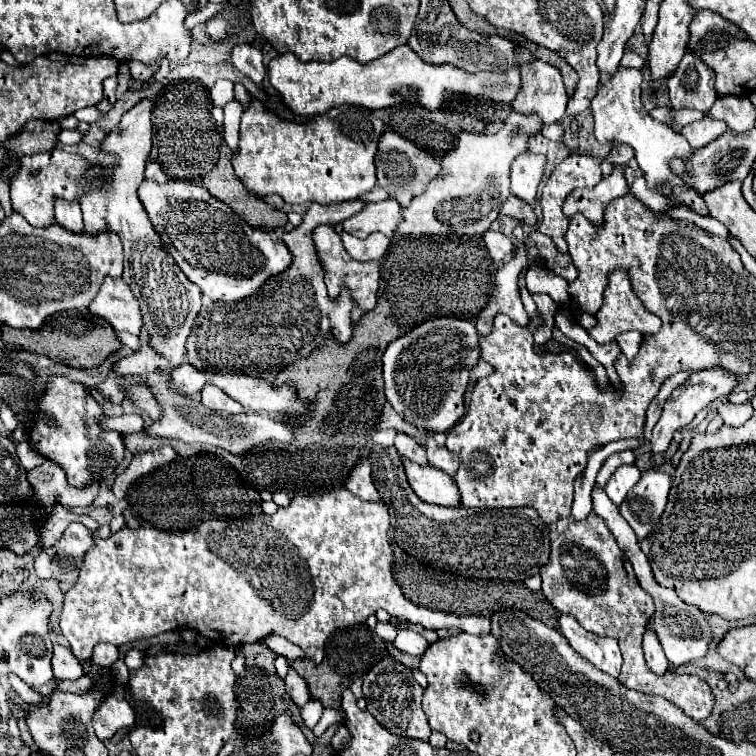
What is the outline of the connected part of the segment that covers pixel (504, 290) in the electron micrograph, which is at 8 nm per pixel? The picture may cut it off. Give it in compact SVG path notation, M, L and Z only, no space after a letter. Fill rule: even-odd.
M518 247L516 257L504 263L494 277L494 291L488 301L488 305L478 313L476 317L476 329L480 335L488 335L492 329L492 319L498 313L508 315L512 321L518 325L528 325L528 315L524 311L522 299L520 299L520 289L518 289L518 275L524 271L528 265L526 259L526 249Z

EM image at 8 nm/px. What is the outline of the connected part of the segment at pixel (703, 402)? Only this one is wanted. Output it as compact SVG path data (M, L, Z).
M712 367L712 369L704 369L704 371L696 371L690 375L690 379L686 383L682 383L680 387L676 387L676 391L670 395L670 399L666 399L664 409L662 409L662 417L660 421L654 425L652 429L652 439L650 439L650 447L654 453L664 453L672 441L672 435L676 429L686 427L694 415L704 409L708 403L728 397L728 393L732 393L738 385L738 379L734 373L728 373L722 367Z

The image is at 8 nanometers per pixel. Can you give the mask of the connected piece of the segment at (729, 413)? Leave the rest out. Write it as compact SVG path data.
M724 401L724 403L718 405L718 415L720 415L720 417L724 419L724 423L730 425L730 427L740 427L740 425L744 425L744 423L750 419L752 413L754 413L754 409L752 409L750 403L732 405L732 403Z

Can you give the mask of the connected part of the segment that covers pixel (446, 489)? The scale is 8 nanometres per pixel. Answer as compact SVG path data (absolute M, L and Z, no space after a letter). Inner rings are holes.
M408 459L402 461L408 483L422 501L442 507L460 507L460 491L450 475L434 467L418 467Z

